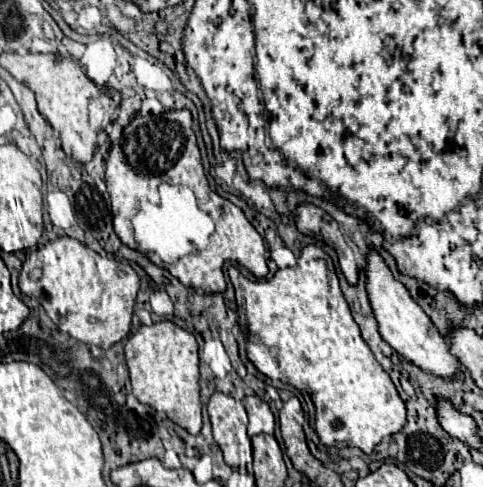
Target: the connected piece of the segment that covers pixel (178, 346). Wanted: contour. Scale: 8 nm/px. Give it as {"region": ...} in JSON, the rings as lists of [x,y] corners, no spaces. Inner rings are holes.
{"region":[[[169,320],[155,322],[153,326],[141,326],[129,336],[125,344],[125,358],[135,398],[155,410],[165,412],[171,422],[185,428],[189,434],[199,434],[203,419],[195,336]]]}

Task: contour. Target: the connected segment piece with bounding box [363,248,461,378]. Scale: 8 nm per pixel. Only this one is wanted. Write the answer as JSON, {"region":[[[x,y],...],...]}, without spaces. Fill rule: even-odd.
{"region":[[[375,248],[367,250],[363,272],[367,278],[367,296],[369,296],[381,338],[389,346],[393,346],[403,358],[417,364],[419,368],[437,376],[451,378],[461,366],[455,360],[455,356],[451,356],[445,338],[437,332],[437,328],[431,324],[429,316],[421,310],[421,306],[411,298],[407,288],[399,280],[395,280],[395,276],[391,274],[391,270],[387,268],[387,264],[383,262],[383,258]]]}

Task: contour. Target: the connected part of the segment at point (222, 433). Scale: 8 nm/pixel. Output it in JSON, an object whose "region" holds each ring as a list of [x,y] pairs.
{"region":[[[213,392],[207,410],[213,424],[213,438],[221,446],[225,462],[239,468],[243,464],[243,454],[252,452],[253,455],[245,406],[239,400],[233,400],[229,394]]]}

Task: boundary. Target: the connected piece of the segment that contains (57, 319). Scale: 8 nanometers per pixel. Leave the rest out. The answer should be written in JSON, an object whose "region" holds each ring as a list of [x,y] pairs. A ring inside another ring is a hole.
{"region":[[[63,236],[47,242],[41,248],[41,264],[33,258],[23,262],[19,288],[23,294],[35,296],[43,304],[47,316],[61,332],[67,332],[85,344],[95,344],[103,350],[109,350],[115,342],[127,338],[131,332],[139,276],[129,264],[103,258],[83,242]]]}

